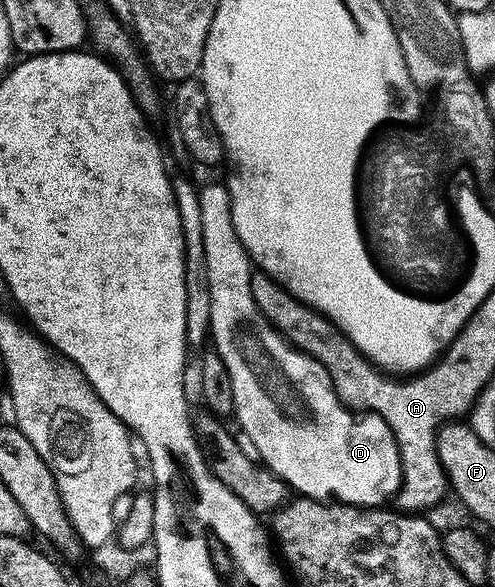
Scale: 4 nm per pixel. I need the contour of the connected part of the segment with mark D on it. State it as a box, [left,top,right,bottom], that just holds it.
[199,183,402,509]

